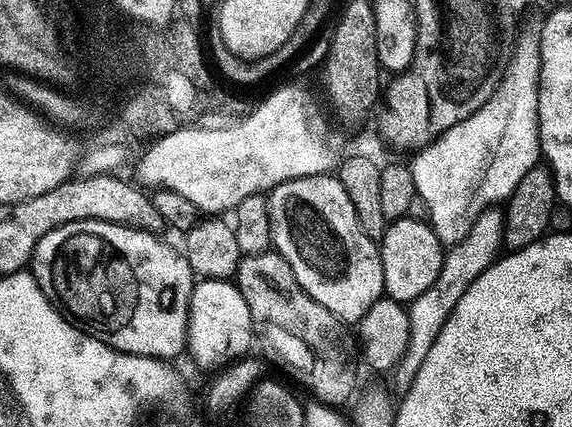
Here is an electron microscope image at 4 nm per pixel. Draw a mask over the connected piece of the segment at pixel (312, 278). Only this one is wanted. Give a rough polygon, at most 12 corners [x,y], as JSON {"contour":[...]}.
{"contour":[[336,174],[268,192],[272,246],[342,323],[385,295]]}

